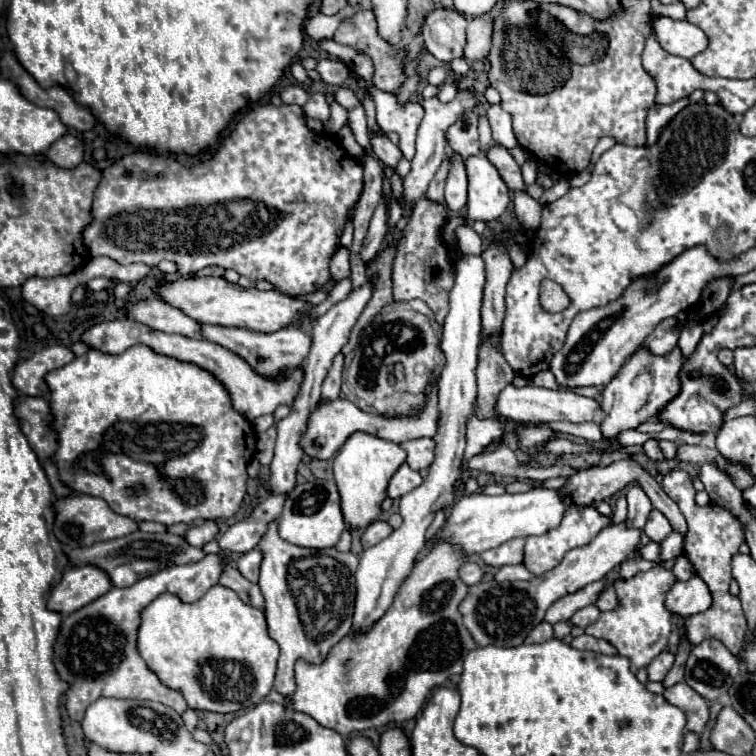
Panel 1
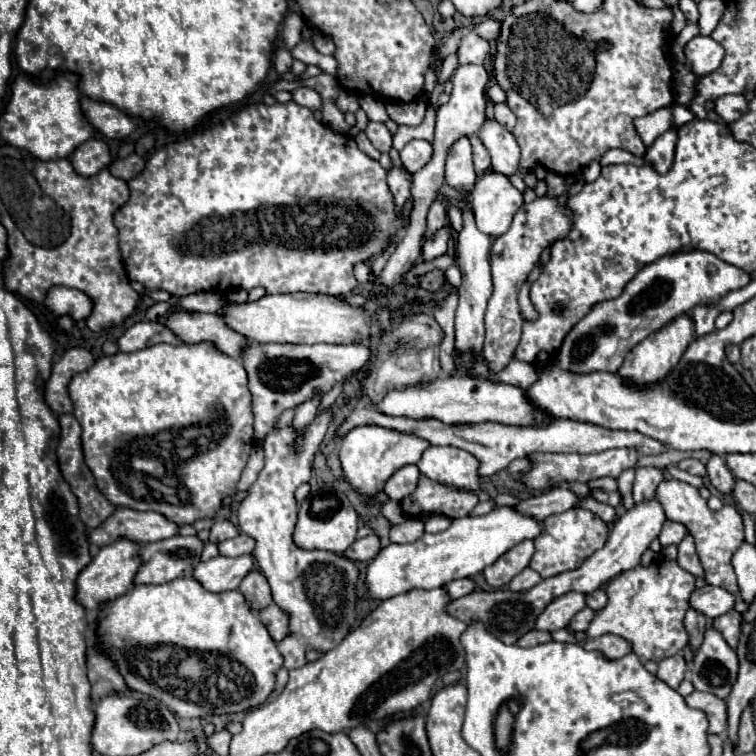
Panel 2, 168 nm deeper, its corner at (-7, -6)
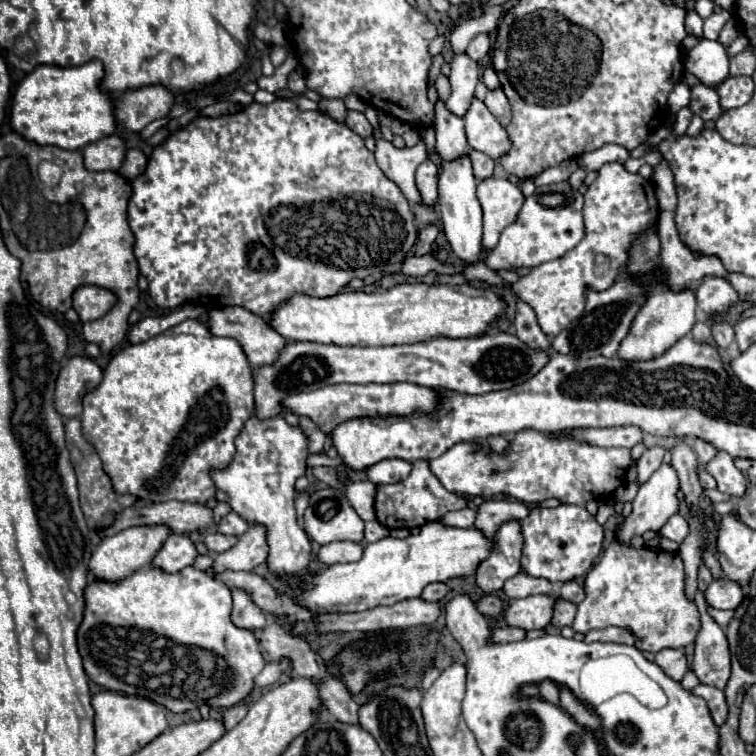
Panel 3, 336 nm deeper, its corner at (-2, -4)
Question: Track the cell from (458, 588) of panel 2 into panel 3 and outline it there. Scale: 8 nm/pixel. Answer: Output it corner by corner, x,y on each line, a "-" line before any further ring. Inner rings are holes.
431,583
431,585
427,585
423,589
421,599
425,599
425,601
441,601
447,593
449,593
449,587
445,583

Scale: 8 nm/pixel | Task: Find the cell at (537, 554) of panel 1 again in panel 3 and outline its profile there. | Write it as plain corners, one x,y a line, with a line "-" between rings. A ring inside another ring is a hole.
559,505
555,509
533,507
521,521
525,537
521,567
531,577
543,577
549,581
573,581
583,577
595,563
603,545
603,527
585,507

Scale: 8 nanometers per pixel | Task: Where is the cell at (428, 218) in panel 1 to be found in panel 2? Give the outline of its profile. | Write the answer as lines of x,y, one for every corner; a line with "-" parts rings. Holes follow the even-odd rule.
444,227
444,229
440,229
440,231
434,235
434,239
428,239
428,241
424,243
424,247
422,247
422,259
424,259
424,261
432,261
432,259
444,255
444,253
446,253
448,237
450,237
450,229

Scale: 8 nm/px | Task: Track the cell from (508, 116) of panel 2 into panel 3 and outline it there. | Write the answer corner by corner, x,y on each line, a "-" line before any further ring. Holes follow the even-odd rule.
501,87
495,89
495,91
487,91
487,97
485,97
483,103
487,105
487,109
495,115
495,119
503,127
507,127
511,123
511,107
509,107
509,101
507,101
507,97
505,97

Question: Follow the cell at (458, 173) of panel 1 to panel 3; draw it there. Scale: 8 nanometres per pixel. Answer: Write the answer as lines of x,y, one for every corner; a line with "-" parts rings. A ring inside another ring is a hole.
437,101
435,105
435,137
435,147
445,161
455,161
469,151
463,119
453,117
453,113
445,109
443,101

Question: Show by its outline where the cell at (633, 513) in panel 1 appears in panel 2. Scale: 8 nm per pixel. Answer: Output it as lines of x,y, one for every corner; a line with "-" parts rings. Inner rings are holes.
638,467
636,469
636,481
634,481
634,501
642,503
646,499
652,499
658,483
662,479
664,479
662,469
658,469
658,467

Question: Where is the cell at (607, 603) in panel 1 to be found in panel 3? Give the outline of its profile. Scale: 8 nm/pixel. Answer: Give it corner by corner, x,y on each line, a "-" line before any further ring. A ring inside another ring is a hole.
565,581
559,587
559,597
571,603
581,603
585,599
585,589
577,581

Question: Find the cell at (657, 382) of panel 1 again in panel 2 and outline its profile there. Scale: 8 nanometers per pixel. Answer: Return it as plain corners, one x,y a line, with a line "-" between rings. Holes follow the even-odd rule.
680,315
676,319
672,319
670,323
666,323
662,329
654,331
652,335
648,335
644,341
640,341
636,347
632,347
620,367
620,375
636,385
646,385
646,383
654,383
660,381
662,377
666,377
670,373
672,367
676,367
676,363
680,361
680,357
684,355
686,347
692,343
692,339
696,337
694,333
694,321
690,315

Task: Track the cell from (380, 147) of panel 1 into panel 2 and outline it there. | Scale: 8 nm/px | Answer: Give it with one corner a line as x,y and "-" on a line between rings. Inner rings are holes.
368,121
366,129
364,129
366,137
370,139
370,143
382,151
382,153
388,153
390,147
392,147
392,133
388,131
388,127
384,123
374,123
374,121

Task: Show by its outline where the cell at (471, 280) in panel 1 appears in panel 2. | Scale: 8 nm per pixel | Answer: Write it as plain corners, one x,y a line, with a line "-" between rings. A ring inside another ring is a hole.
462,207
462,231
456,243
456,263
462,271
462,285
458,289
460,303
456,309
456,349
458,351
482,351
484,343
484,313
488,299
492,295
492,275
490,275
490,245
492,239
478,231
474,223
474,213
468,207

